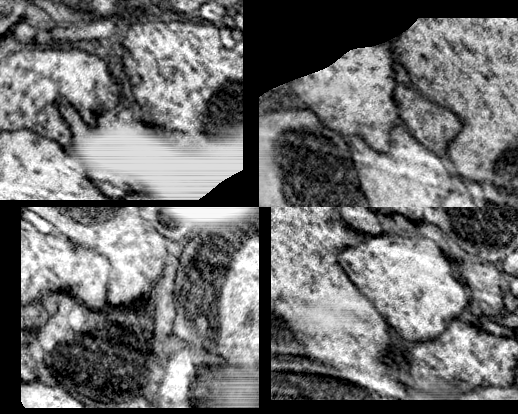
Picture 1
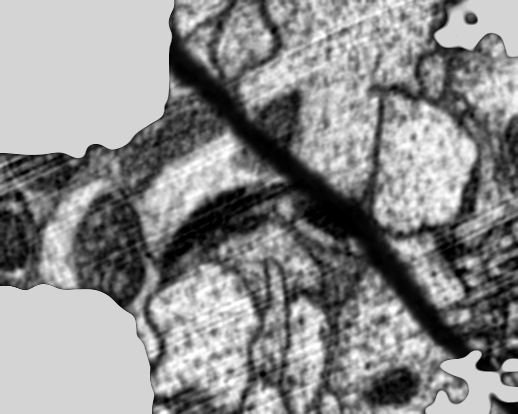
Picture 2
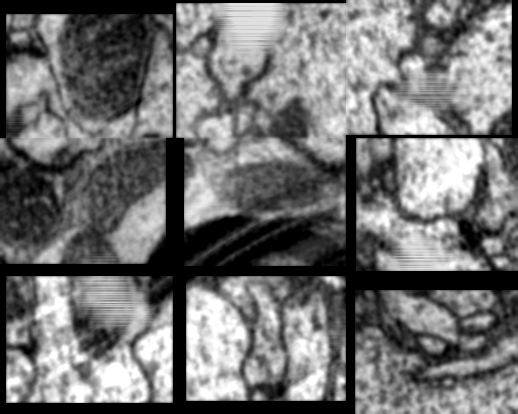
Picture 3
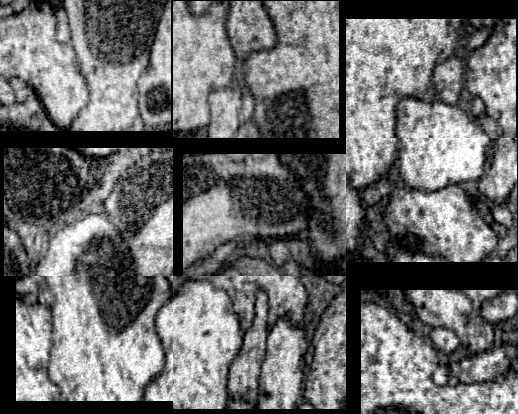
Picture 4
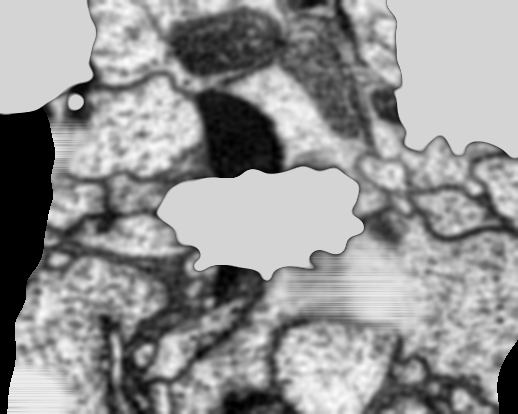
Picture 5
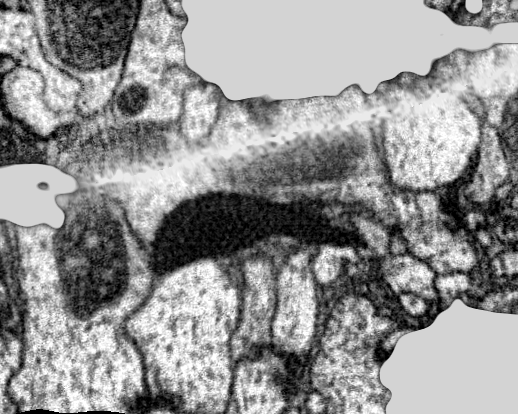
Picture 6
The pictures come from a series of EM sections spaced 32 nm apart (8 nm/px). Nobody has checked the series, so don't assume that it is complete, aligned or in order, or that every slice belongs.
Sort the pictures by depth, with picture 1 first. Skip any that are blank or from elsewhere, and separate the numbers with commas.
1, 4, 2, 3, 5, 6

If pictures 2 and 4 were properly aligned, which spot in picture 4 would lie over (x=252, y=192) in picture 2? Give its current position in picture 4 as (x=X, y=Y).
(x=251, y=240)

